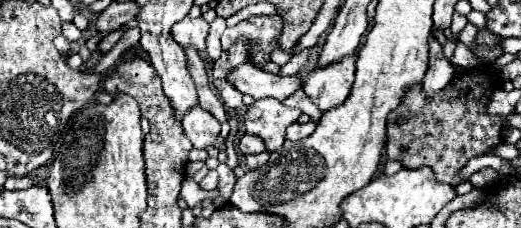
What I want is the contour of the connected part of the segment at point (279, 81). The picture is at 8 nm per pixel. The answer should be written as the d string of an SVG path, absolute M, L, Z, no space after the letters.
M241 64L237 68L233 68L227 76L229 82L233 82L233 86L237 86L237 90L241 94L249 94L255 100L259 98L275 98L279 102L283 102L285 98L289 98L297 88L301 88L301 80L297 76L277 76L277 74L269 74L265 70L259 70L253 64Z

